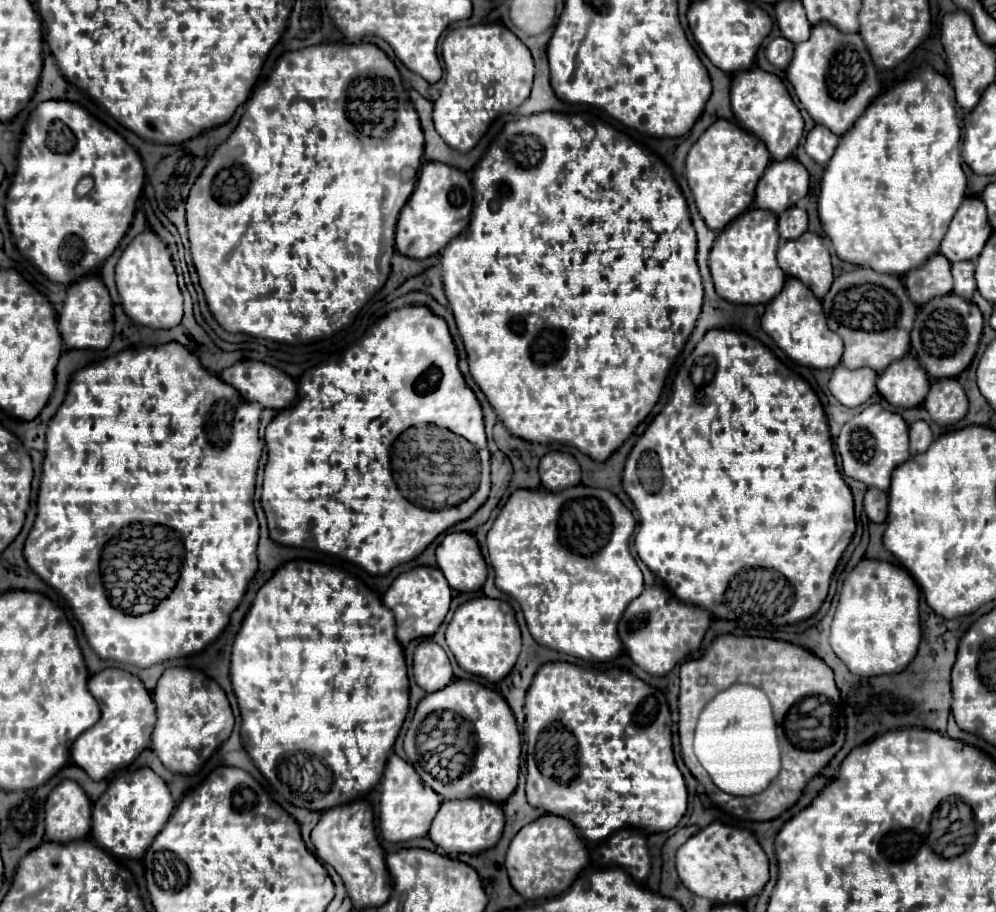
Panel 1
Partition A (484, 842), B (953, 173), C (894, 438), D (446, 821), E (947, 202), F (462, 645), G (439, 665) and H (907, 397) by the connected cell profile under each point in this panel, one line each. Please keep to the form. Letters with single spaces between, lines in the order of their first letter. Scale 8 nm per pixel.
A D
B E
C
F
G
H

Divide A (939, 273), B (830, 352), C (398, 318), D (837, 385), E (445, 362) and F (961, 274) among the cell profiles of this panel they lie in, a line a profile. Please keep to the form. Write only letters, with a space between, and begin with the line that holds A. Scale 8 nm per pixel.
A
B
C E
D
F

